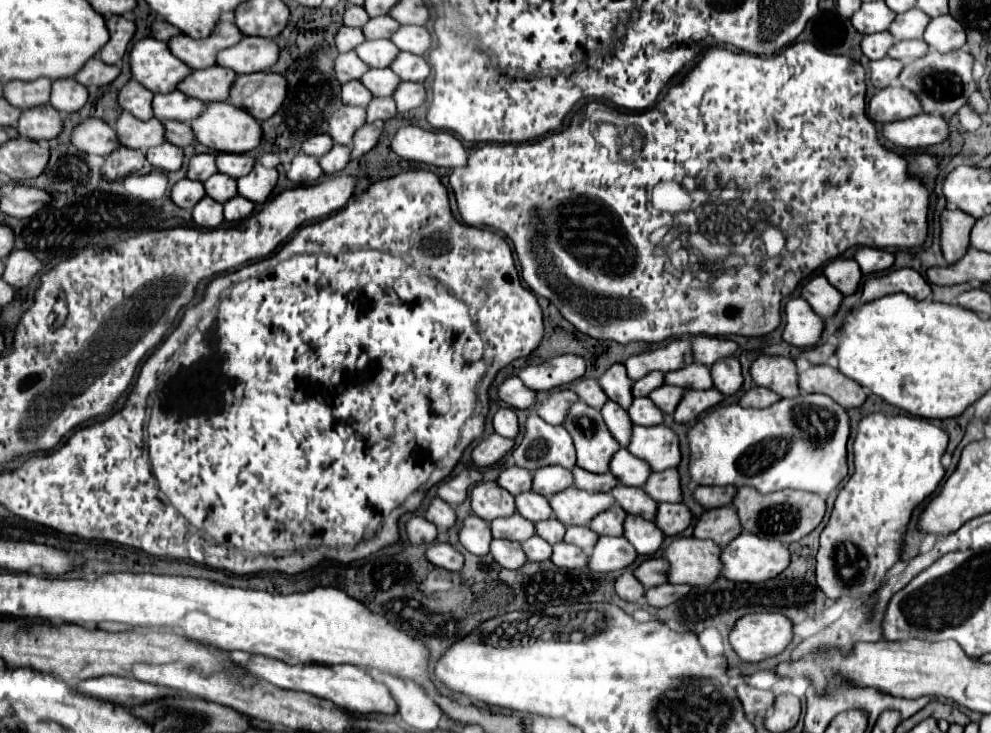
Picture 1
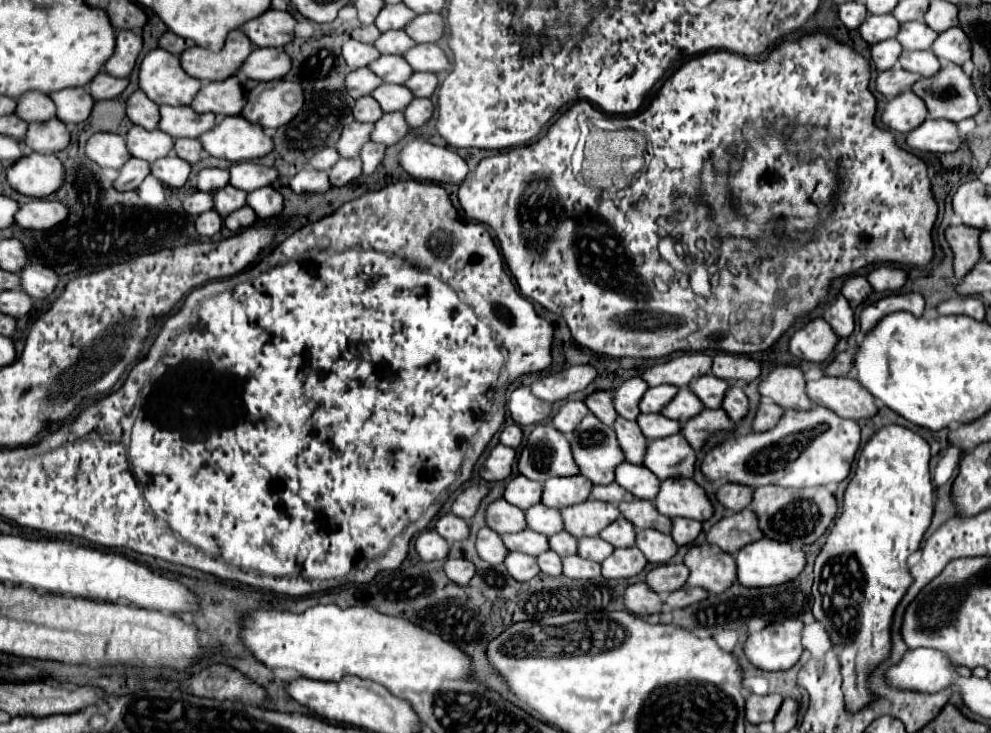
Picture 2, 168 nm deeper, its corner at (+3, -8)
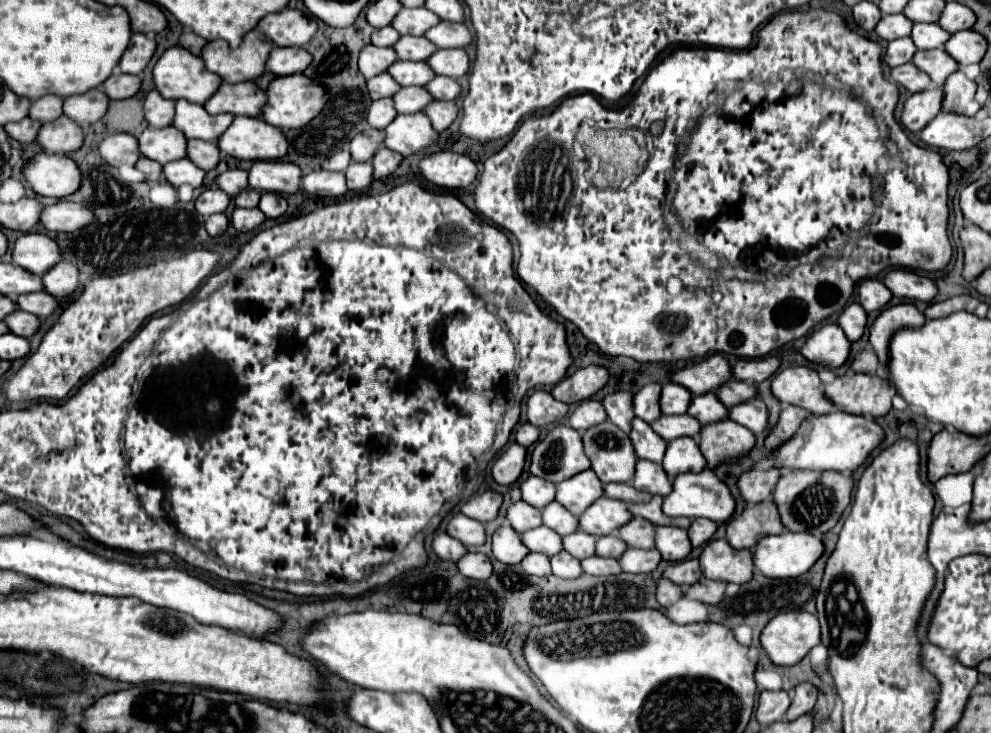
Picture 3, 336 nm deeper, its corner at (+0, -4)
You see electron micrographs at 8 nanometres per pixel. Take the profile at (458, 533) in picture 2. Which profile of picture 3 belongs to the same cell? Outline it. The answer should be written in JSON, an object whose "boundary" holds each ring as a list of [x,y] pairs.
{"boundary":[[[455,514],[447,524],[447,534],[463,542],[465,546],[479,546],[485,542],[485,530],[479,520],[471,520],[465,514]]]}

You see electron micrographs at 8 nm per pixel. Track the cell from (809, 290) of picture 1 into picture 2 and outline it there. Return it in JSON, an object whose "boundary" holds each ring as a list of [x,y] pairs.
{"boundary":[[[838,296],[832,306],[826,308],[822,318],[832,326],[840,338],[848,338],[854,332],[854,310],[844,296]]]}

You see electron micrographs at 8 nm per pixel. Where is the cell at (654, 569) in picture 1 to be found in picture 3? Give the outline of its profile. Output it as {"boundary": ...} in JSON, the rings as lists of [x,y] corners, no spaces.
{"boundary":[[[683,560],[677,564],[669,564],[663,572],[663,578],[671,580],[677,586],[691,586],[701,578],[701,568],[699,568],[699,560]]]}

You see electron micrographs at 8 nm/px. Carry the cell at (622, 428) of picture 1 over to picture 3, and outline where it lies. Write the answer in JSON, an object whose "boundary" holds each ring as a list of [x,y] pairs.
{"boundary":[[[633,418],[629,438],[631,438],[635,454],[639,458],[645,458],[645,460],[651,460],[651,462],[663,460],[663,452],[667,448],[667,442],[661,436],[657,436],[657,432],[653,432],[653,428],[647,422]]]}

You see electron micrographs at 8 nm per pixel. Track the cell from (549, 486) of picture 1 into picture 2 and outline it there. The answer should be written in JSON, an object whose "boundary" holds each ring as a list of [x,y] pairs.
{"boundary":[[[570,476],[570,478],[552,478],[544,482],[542,504],[550,508],[566,508],[574,504],[582,504],[590,498],[592,482],[584,476]]]}

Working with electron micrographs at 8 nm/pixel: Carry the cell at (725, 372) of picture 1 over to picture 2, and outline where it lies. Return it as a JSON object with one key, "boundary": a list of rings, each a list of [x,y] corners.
{"boundary":[[[732,386],[728,390],[724,402],[722,402],[722,408],[728,412],[730,420],[742,422],[746,418],[746,414],[748,414],[748,398],[746,398],[746,394],[740,388]]]}

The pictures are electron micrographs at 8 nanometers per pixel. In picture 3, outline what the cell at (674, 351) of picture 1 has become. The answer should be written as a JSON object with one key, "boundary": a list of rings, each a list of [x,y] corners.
{"boundary":[[[711,354],[691,366],[683,366],[671,372],[671,382],[685,386],[691,394],[703,394],[715,390],[731,378],[729,360],[721,354]]]}

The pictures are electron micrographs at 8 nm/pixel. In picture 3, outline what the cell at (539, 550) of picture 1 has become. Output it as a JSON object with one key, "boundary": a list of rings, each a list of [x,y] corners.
{"boundary":[[[565,550],[551,556],[551,568],[553,568],[553,574],[559,578],[577,578],[583,574],[579,560],[569,556],[569,552]]]}

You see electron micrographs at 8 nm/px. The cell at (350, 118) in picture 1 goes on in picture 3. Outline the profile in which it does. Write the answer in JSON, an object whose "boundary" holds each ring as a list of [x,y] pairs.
{"boundary":[[[367,128],[355,134],[355,138],[349,144],[349,150],[355,162],[369,162],[381,144],[383,144],[383,130]]]}

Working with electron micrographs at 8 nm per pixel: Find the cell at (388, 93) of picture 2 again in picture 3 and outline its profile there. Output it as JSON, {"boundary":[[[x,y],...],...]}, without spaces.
{"boundary":[[[411,86],[411,88],[399,88],[399,92],[395,92],[393,104],[399,114],[413,114],[413,112],[421,112],[431,100],[433,96],[427,94],[425,88]]]}

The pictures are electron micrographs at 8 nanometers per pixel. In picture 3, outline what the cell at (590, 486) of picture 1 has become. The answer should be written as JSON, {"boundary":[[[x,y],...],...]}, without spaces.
{"boundary":[[[605,484],[605,496],[615,498],[615,500],[623,500],[623,502],[643,502],[645,496],[643,492],[639,494],[639,490],[635,490],[631,484]]]}

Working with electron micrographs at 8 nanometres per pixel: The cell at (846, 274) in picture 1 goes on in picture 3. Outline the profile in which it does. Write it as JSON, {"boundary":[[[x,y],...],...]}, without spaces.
{"boundary":[[[867,278],[859,284],[859,304],[867,310],[881,310],[889,300],[891,300],[891,292],[885,288],[883,282],[879,282],[877,278]]]}

